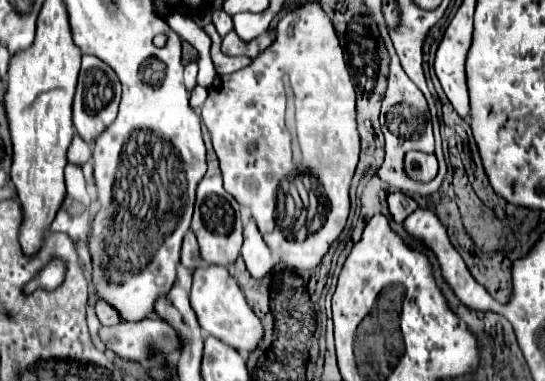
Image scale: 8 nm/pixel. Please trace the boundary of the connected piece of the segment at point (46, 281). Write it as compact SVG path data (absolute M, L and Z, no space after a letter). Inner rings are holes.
M52 260L52 262L38 274L38 278L34 278L34 280L30 282L30 288L32 288L32 290L36 290L36 288L52 290L52 288L56 288L56 286L62 284L64 272L66 272L64 264L62 264L60 260Z

